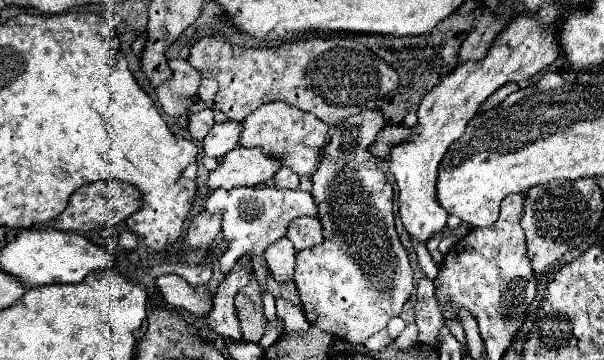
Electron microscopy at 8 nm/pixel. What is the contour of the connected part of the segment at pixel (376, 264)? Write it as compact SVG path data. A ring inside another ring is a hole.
M365 110L357 116L347 118L341 126L335 128L331 142L327 144L327 158L341 162L341 166L319 166L313 174L313 198L317 200L321 224L325 228L325 242L309 250L297 252L295 264L295 284L301 294L303 310L307 322L317 326L331 336L343 338L351 344L363 344L371 334L383 330L389 318L399 316L403 304L409 300L413 290L413 268L407 260L407 252L395 232L395 214L393 214L393 188L385 178L383 170L367 166L371 154L363 154L373 142L379 130L385 126L381 110ZM325 294L339 294L335 298L325 298Z

